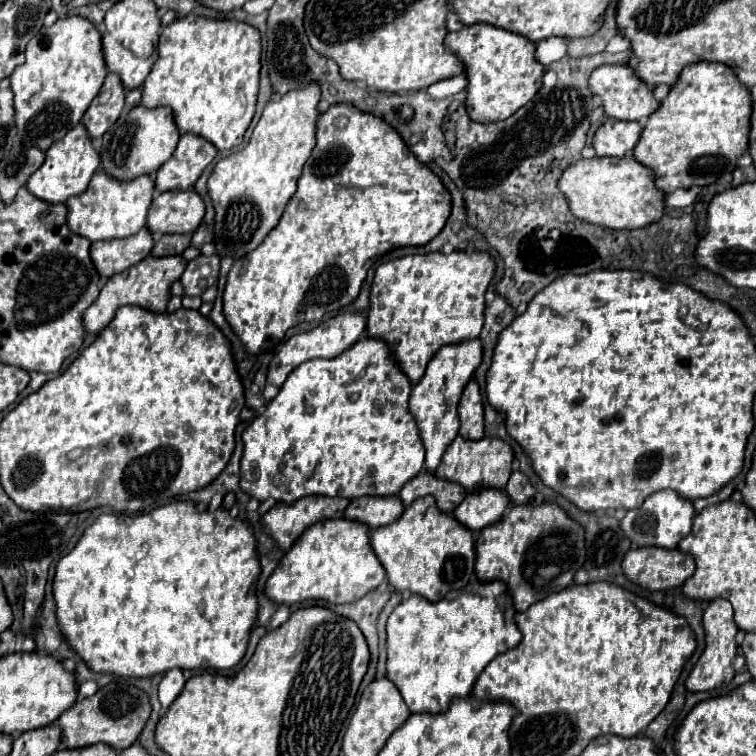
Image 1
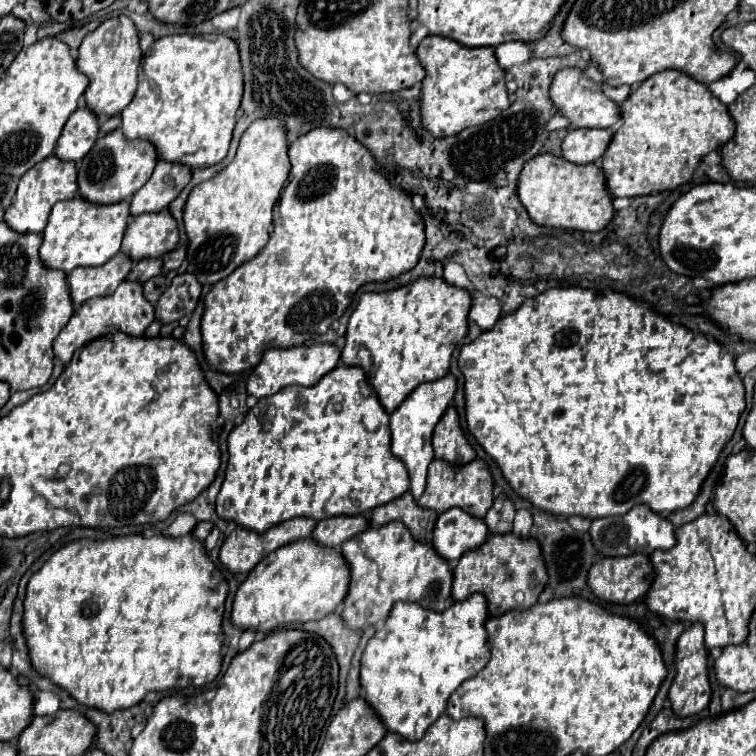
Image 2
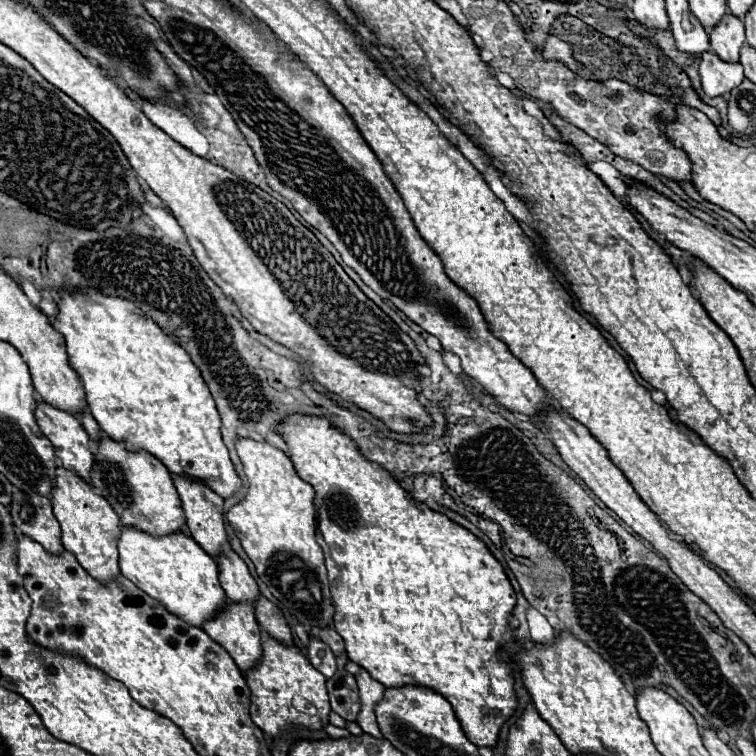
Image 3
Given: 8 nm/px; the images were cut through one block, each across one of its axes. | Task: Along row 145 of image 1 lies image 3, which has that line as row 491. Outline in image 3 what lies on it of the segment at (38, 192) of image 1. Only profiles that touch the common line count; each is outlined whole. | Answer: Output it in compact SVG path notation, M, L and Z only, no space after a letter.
M60 466L56 470L56 484L52 490L52 508L56 520L62 526L62 544L76 556L80 566L86 568L86 572L102 584L120 578L116 548L116 542L120 540L120 520L112 506L108 506L102 496L94 494L94 488L84 484L84 480L78 478L72 470Z

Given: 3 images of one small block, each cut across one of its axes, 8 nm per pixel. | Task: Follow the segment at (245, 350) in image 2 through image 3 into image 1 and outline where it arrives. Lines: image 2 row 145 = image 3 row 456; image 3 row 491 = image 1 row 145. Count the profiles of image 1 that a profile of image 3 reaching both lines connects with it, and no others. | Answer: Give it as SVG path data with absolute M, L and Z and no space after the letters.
M332 104L324 114L318 116L318 124L316 124L316 146L314 146L310 158L304 164L302 176L298 178L298 190L290 198L290 202L286 204L284 214L280 218L278 226L264 238L264 242L254 252L250 252L246 258L242 258L242 260L238 260L238 262L232 264L232 270L228 274L226 288L224 288L224 294L222 294L222 300L224 300L224 318L228 320L232 332L236 332L236 336L244 344L244 350L248 354L260 354L260 352L264 352L264 348L270 348L270 346L280 344L284 340L284 334L292 326L302 324L302 322L320 320L326 314L338 312L344 306L352 304L356 300L358 292L360 292L360 286L362 286L362 282L366 278L368 268L372 266L372 262L376 258L380 258L382 254L386 254L386 252L390 252L394 248L402 248L402 246L424 246L424 244L428 244L432 238L436 238L440 234L440 230L444 228L448 216L450 216L450 194L448 194L448 190L444 188L444 184L440 182L440 178L436 174L432 174L432 170L426 164L422 164L422 162L416 160L416 156L410 152L410 148L406 148L406 144L402 142L402 138L398 136L398 132L394 128L390 128L388 124L384 124L380 118L374 118L370 114L360 112L354 106Z

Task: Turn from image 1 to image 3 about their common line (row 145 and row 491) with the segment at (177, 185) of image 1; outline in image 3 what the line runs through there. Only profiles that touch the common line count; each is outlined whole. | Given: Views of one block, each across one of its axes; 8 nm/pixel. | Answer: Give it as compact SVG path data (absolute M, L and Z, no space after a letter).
M172 474L172 480L186 512L186 528L190 536L212 558L218 558L218 554L230 544L224 528L224 500L204 484L186 482L184 478L176 478L176 474Z

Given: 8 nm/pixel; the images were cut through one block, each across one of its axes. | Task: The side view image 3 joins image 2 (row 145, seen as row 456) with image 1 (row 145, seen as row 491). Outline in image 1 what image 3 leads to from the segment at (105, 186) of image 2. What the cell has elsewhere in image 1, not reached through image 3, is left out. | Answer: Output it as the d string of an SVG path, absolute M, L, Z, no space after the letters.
M136 106L128 112L124 112L116 124L100 138L98 142L98 154L102 162L102 172L108 174L110 178L128 182L134 180L142 174L152 174L172 156L176 144L178 144L180 134L176 132L176 124L172 120L172 110L170 108L142 108Z

